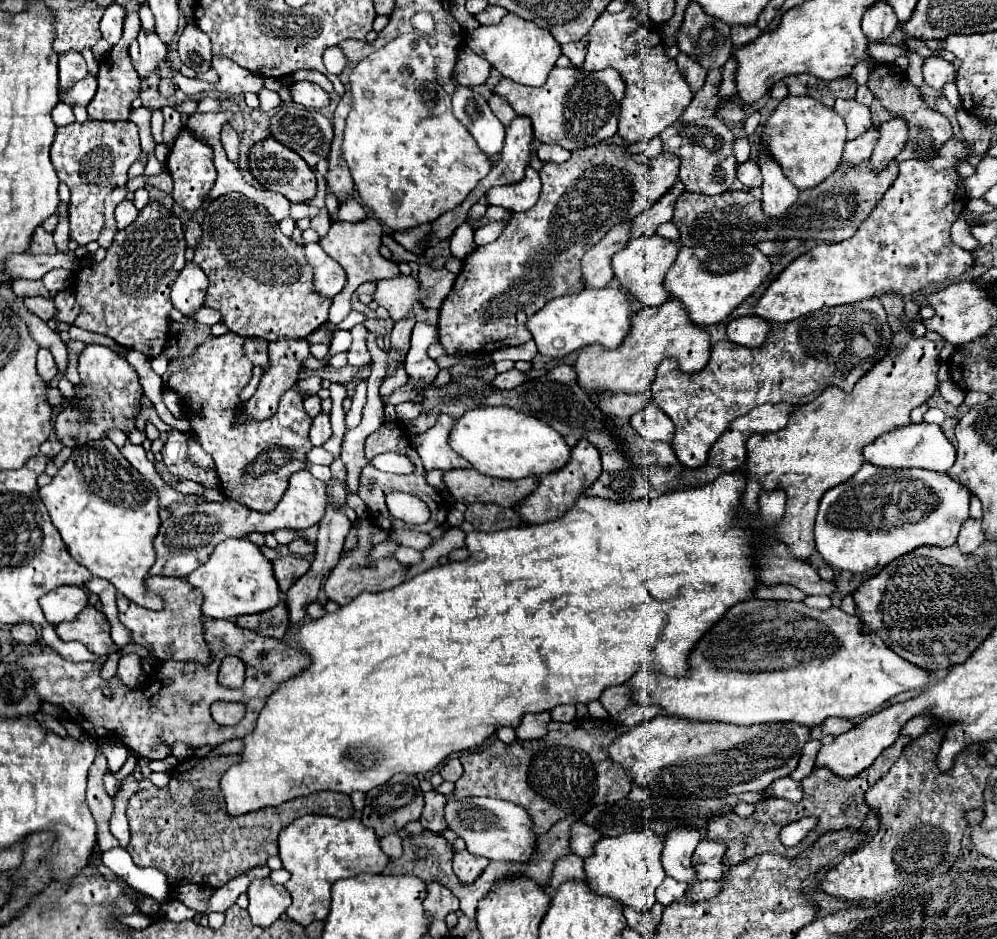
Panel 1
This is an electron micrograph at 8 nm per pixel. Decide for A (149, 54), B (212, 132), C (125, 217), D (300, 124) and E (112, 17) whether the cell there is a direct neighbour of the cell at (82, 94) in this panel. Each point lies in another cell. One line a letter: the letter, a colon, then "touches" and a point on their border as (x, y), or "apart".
A: apart
B: apart
C: apart
D: apart
E: apart

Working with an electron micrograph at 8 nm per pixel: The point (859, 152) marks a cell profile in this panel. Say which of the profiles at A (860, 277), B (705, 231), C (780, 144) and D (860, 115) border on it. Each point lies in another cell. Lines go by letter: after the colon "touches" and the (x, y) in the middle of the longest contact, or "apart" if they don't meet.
A: apart
B: touches (854, 165)
C: touches (842, 151)
D: touches (860, 135)

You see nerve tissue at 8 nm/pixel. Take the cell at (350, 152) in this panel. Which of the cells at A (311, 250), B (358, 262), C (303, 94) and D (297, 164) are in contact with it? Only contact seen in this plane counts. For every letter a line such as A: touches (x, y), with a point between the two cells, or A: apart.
A: apart
B: touches (377, 219)
C: apart
D: apart

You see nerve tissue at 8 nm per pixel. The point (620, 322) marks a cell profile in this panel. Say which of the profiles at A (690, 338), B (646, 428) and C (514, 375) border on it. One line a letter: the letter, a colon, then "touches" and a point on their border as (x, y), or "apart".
A: touches (612, 349)
B: apart
C: apart

